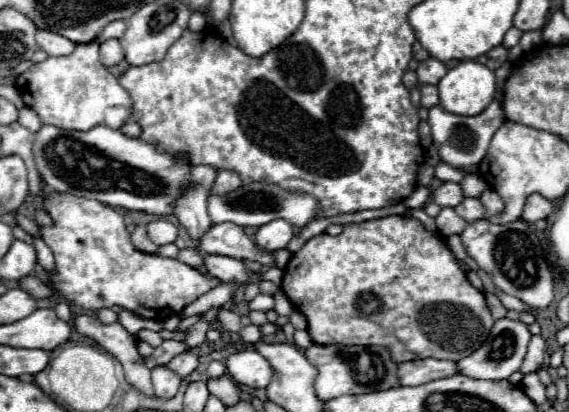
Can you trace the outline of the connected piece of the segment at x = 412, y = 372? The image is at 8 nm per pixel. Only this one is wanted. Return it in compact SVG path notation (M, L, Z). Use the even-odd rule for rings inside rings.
M417 358L399 364L399 386L419 386L437 378L447 378L457 372L455 362L437 358Z

